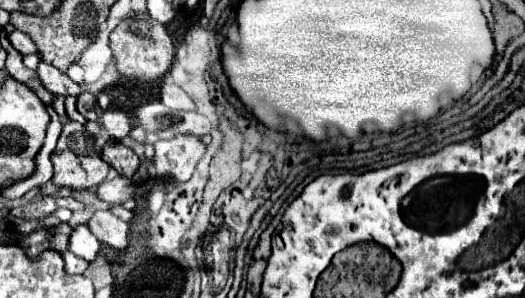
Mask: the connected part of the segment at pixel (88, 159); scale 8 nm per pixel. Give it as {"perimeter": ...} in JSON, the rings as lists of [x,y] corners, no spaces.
{"perimeter":[[[73,120],[63,124],[63,132],[57,140],[57,148],[51,154],[51,162],[55,166],[53,182],[57,186],[67,186],[73,190],[87,190],[87,188],[99,186],[111,170],[111,166],[105,160],[101,160],[101,150],[97,150],[95,146],[95,136],[91,136],[83,124]]]}

